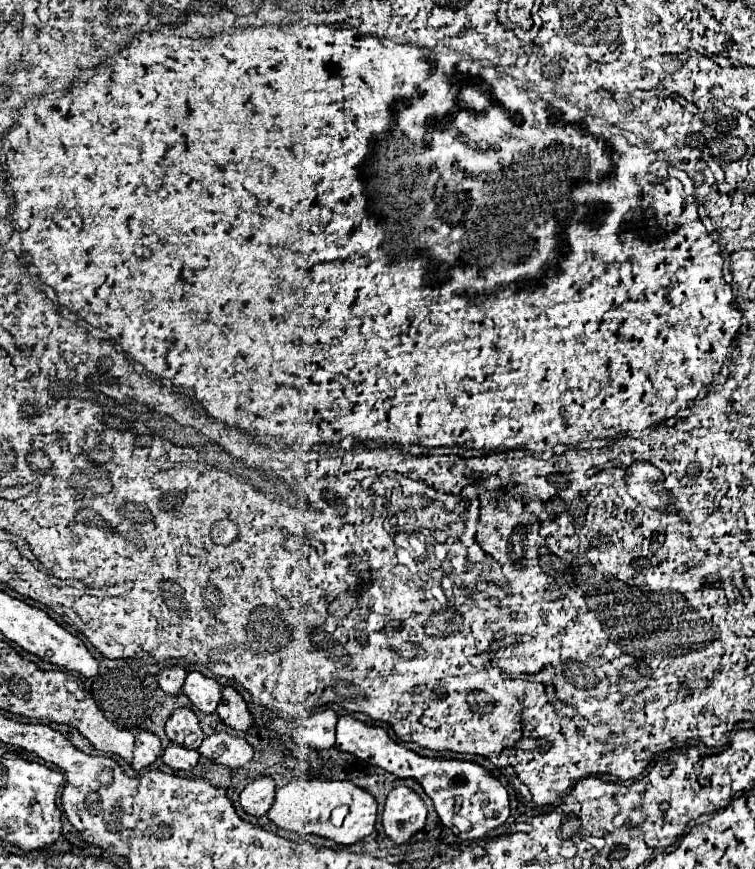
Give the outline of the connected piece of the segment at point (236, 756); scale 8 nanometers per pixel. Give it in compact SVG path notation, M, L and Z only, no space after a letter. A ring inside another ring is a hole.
M216 732L204 738L198 752L228 768L240 768L252 758L252 746L244 738L232 736L230 732Z

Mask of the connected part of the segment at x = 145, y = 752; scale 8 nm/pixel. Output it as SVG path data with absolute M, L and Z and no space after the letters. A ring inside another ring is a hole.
M138 732L136 734L136 750L134 750L132 768L142 770L142 768L150 766L160 756L160 752L162 752L162 746L160 746L160 738L156 738L156 734Z

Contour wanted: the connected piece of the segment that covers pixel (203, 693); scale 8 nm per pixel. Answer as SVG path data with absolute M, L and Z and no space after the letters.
M190 670L186 680L184 680L184 686L182 686L182 692L190 698L190 702L210 714L216 710L218 706L218 700L220 700L220 686L214 678L210 676L204 676L202 672L198 670Z

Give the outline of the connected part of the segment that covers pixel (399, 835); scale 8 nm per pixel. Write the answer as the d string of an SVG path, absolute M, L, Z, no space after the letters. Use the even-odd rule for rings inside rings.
M396 786L384 804L382 826L386 836L396 844L408 842L410 836L424 828L426 806L422 798L408 786Z

